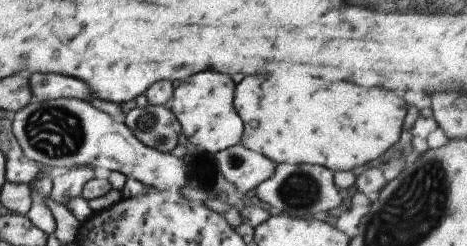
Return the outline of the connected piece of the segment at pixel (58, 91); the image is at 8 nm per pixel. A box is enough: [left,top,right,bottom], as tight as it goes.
[29,74,95,100]

